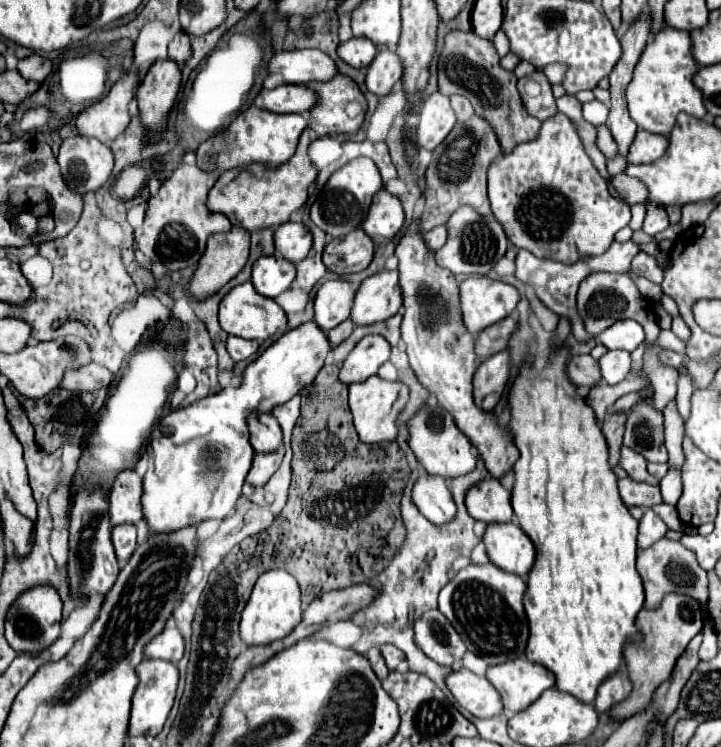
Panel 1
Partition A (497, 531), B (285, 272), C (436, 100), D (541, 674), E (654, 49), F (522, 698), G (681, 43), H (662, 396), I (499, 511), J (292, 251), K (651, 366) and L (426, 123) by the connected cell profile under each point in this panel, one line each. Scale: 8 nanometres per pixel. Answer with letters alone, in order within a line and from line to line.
A
B
C L
D F
E G
H K
I
J

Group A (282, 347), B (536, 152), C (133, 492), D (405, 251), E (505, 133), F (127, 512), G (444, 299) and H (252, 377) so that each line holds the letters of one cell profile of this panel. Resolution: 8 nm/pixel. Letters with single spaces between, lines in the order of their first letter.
A H
B
C F
D G
E

